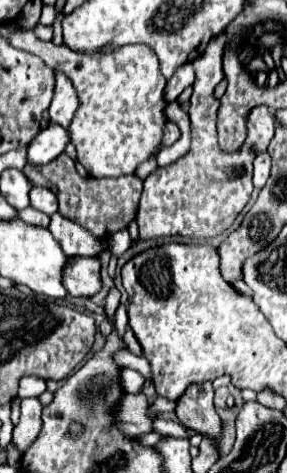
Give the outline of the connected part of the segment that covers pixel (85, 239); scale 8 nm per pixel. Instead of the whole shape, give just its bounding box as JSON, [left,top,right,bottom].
[49,214,105,258]

